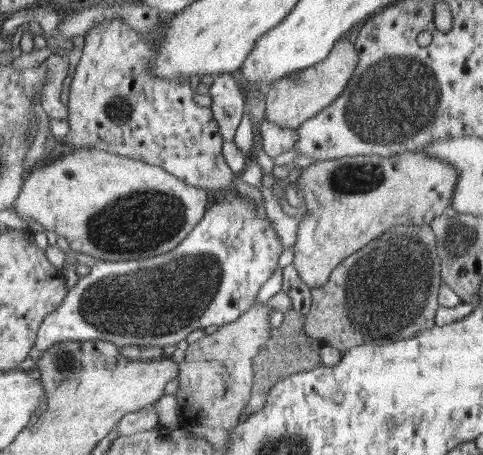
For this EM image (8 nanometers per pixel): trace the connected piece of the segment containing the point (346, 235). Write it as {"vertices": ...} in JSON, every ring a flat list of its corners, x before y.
{"vertices":[[420,151,396,155,356,155,322,160,307,167,297,179,305,214,300,217,292,263,311,289,326,286,330,276,356,251,386,230,406,224,429,224,450,205,456,168]]}

